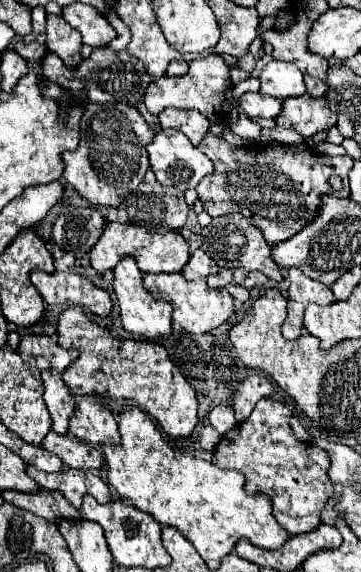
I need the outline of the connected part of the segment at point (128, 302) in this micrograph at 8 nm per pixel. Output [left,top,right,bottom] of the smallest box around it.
[114,256,172,340]

